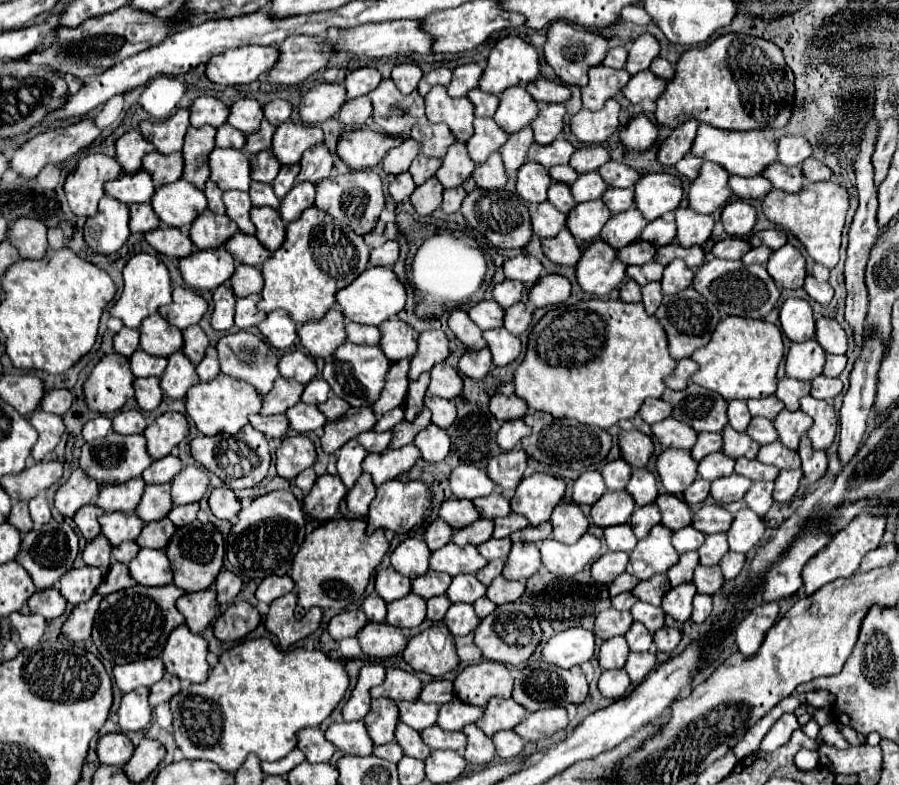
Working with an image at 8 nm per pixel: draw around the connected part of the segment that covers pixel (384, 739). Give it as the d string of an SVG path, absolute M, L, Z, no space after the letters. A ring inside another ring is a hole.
M374 699L370 715L364 719L368 733L376 745L384 745L394 739L398 721L398 705L392 699Z

